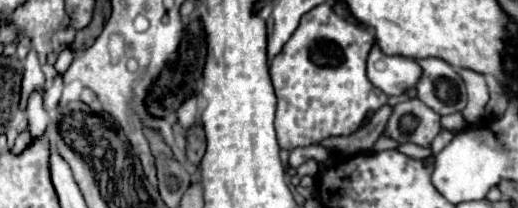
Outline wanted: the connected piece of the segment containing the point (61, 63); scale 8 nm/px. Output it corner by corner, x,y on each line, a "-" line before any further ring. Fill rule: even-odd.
65,47
65,49
59,53
59,57
57,57
57,63
54,65
55,69
57,69
59,73
63,73
63,71
71,65
73,55
75,55
75,51
73,51
71,47

